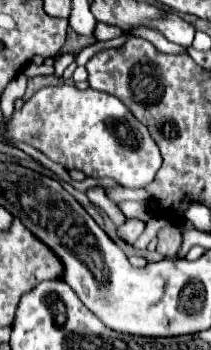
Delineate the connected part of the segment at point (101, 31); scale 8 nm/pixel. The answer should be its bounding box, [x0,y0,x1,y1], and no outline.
[94,24,122,40]

